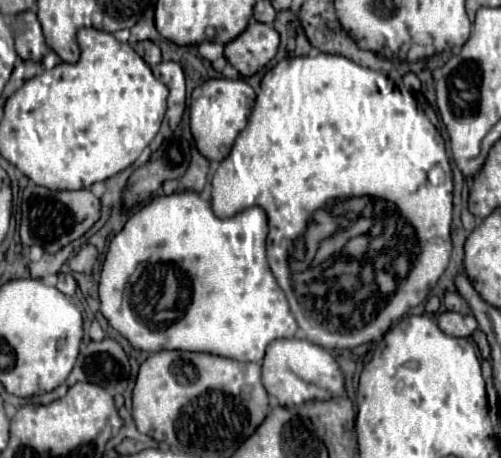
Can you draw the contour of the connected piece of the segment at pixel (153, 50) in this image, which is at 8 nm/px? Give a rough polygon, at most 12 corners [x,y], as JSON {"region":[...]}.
{"region":[[145,40],[139,48],[151,68],[161,62],[161,50],[153,42]]}

